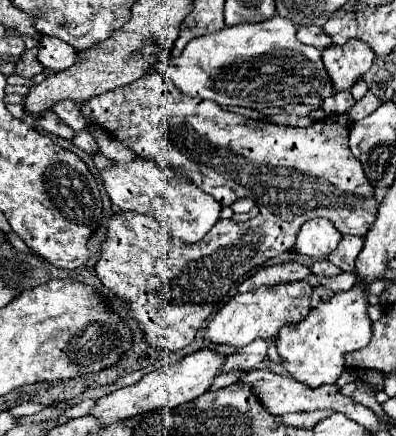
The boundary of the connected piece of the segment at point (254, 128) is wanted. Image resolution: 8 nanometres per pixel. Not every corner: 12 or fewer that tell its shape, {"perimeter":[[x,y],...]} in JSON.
{"perimeter":[[157,71],[79,109],[259,215],[197,245],[109,217],[95,271],[179,351],[313,217],[365,237],[347,113],[275,125]]}

